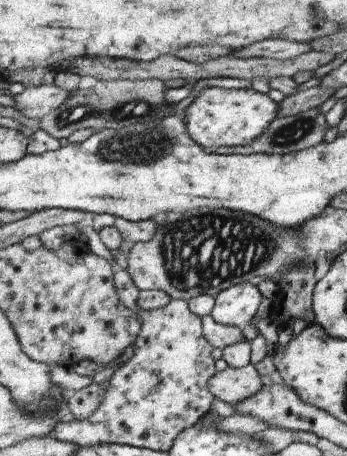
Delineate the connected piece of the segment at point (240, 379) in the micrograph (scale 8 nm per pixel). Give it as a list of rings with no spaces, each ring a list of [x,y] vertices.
[[[251,363],[245,368],[228,367],[211,381],[212,393],[226,404],[240,405],[256,397],[265,388],[258,368]]]

